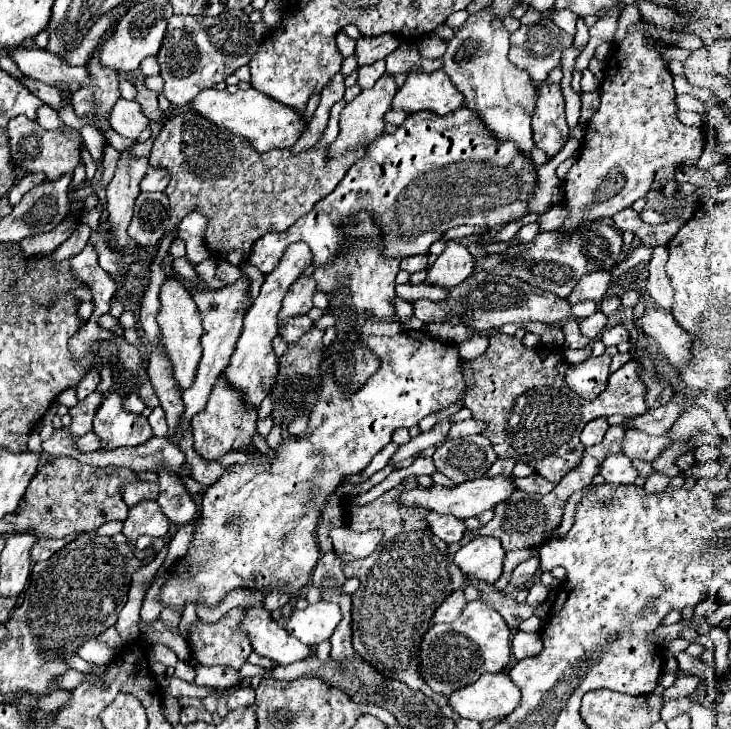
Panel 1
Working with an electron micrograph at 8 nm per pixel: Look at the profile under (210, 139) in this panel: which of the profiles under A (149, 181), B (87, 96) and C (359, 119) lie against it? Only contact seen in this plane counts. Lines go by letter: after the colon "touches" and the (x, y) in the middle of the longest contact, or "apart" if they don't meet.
A: touches (167, 171)
B: apart
C: touches (339, 156)

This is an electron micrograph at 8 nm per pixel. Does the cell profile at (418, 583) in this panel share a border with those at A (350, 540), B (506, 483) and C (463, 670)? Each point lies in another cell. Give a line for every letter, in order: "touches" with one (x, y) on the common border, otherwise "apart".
A: touches (364, 531)
B: touches (412, 504)
C: touches (420, 667)

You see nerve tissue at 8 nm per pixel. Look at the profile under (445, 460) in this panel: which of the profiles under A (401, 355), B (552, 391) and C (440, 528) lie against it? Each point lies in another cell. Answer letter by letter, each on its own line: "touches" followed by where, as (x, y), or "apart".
A: apart
B: touches (491, 444)
C: apart

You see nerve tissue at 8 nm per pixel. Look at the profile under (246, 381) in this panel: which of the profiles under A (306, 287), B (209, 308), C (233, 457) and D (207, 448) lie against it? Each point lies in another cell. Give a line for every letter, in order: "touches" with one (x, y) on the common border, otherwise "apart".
A: touches (282, 301)
B: touches (237, 339)
C: apart
D: touches (237, 392)

